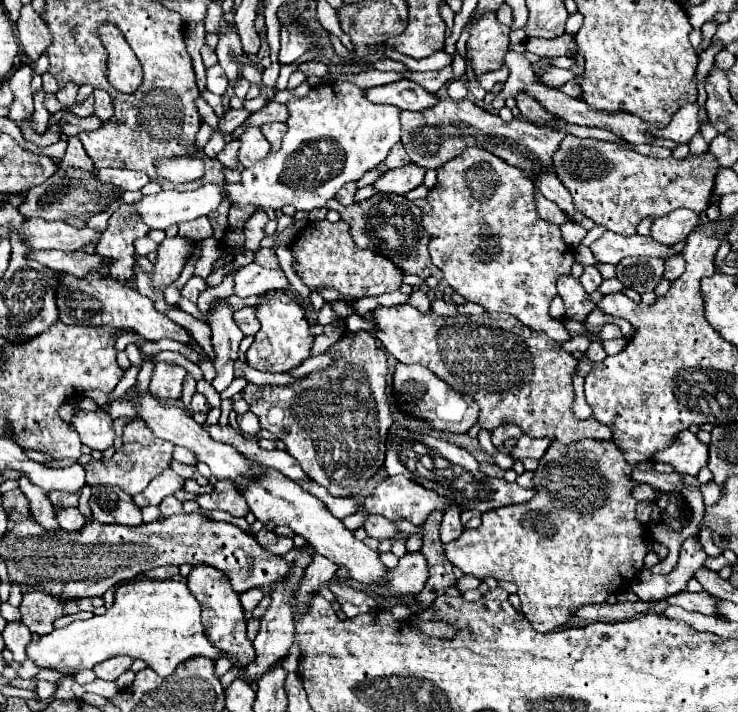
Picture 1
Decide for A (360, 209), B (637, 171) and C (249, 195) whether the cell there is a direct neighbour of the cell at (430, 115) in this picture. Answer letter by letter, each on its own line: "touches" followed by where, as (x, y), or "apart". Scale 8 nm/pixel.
A: apart
B: touches (555, 152)
C: touches (400, 125)

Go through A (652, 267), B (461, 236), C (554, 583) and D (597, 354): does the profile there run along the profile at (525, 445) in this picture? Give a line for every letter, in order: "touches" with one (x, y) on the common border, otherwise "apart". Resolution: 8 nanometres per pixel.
A: apart
B: apart
C: touches (545, 450)
D: apart

